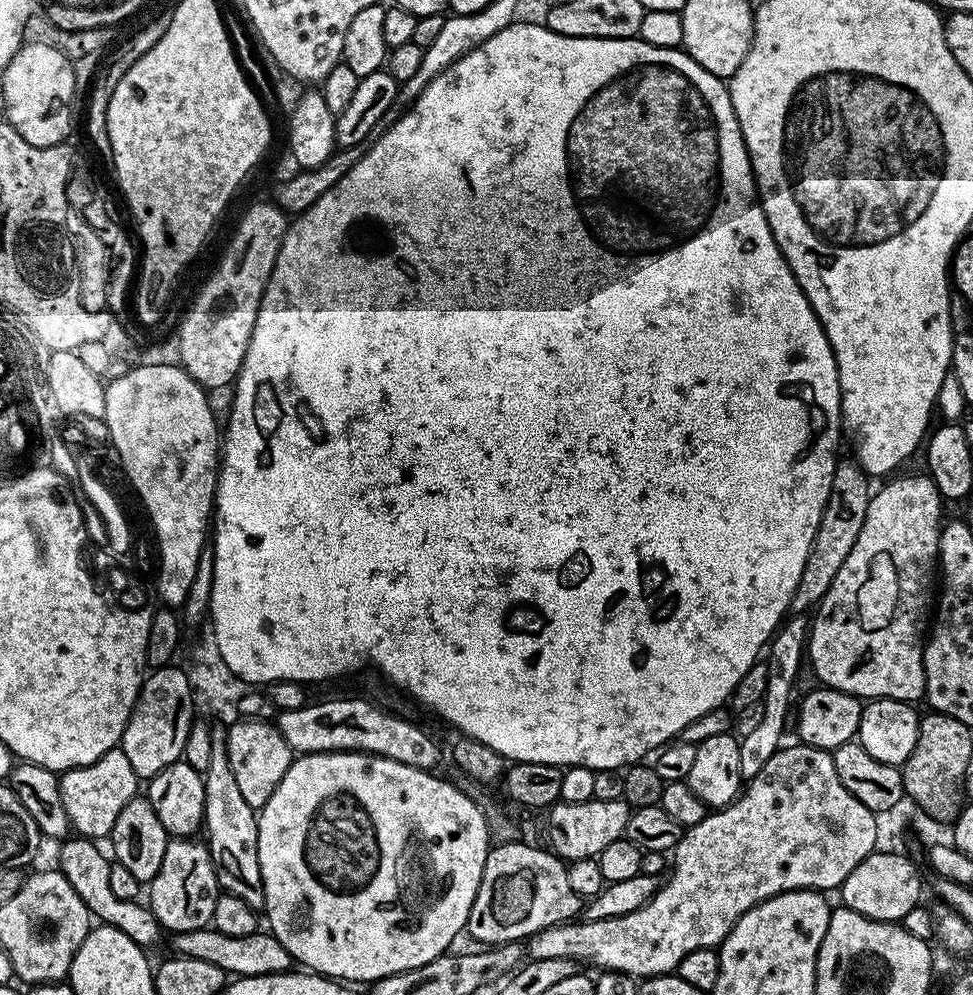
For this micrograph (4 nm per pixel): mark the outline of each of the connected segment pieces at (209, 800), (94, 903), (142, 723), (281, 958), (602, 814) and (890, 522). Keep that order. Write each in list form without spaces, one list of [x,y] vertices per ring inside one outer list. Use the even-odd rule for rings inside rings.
[[[213,727],[210,735],[212,745],[208,755],[208,768],[202,774],[204,778],[202,832],[206,837],[208,853],[212,855],[212,865],[221,889],[227,895],[242,898],[242,902],[260,910],[264,907],[264,887],[262,870],[258,862],[258,812],[242,798],[234,779],[234,770],[230,770],[227,727]]]
[[[79,834],[65,839],[59,845],[59,848],[61,847],[59,871],[64,873],[70,886],[74,886],[74,894],[78,894],[78,898],[82,898],[89,913],[95,919],[97,916],[97,921],[109,924],[111,928],[122,930],[122,934],[129,936],[139,948],[151,950],[159,942],[160,935],[162,935],[160,923],[156,921],[156,916],[152,913],[151,908],[136,900],[118,898],[110,890],[110,870],[113,861],[109,859],[106,852],[106,857],[104,857],[103,850],[96,844],[99,843],[95,839],[85,838]]]
[[[175,665],[153,669],[141,681],[139,696],[124,728],[120,747],[130,761],[137,779],[149,780],[182,757],[192,729],[196,707],[185,669]]]
[[[209,926],[189,932],[175,933],[171,939],[173,953],[190,958],[202,958],[202,962],[211,962],[212,965],[222,969],[225,974],[231,974],[236,978],[287,972],[294,964],[292,956],[284,949],[282,942],[278,942],[278,938],[274,938],[268,930],[246,934],[246,938],[230,938],[230,934],[222,934],[217,928]]]
[[[591,799],[577,804],[557,802],[546,812],[548,816],[547,847],[564,862],[596,858],[602,854],[606,846],[623,837],[626,822],[632,814],[633,809],[625,799],[614,802]]]
[[[927,474],[921,476],[900,476],[897,480],[889,479],[885,488],[877,487],[872,494],[870,510],[866,510],[866,522],[862,522],[862,534],[858,534],[858,542],[854,542],[854,550],[850,550],[846,562],[842,562],[842,570],[834,574],[834,582],[830,582],[830,590],[818,607],[815,609],[816,617],[810,620],[810,631],[807,633],[806,656],[812,659],[812,668],[821,685],[826,688],[833,688],[839,692],[845,692],[857,698],[868,700],[907,700],[916,702],[924,696],[924,645],[926,643],[926,629],[930,624],[930,613],[934,608],[934,577],[938,572],[938,557],[940,555],[940,530],[942,519],[940,515],[946,507],[945,501],[940,495],[938,486]]]

